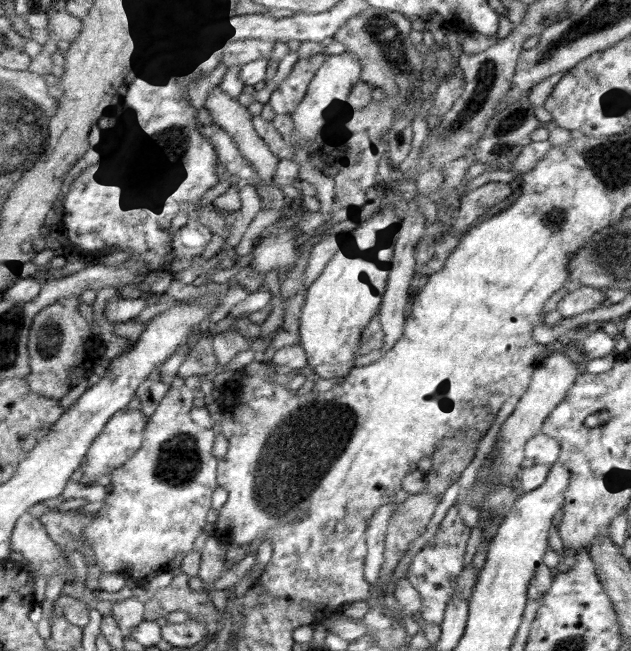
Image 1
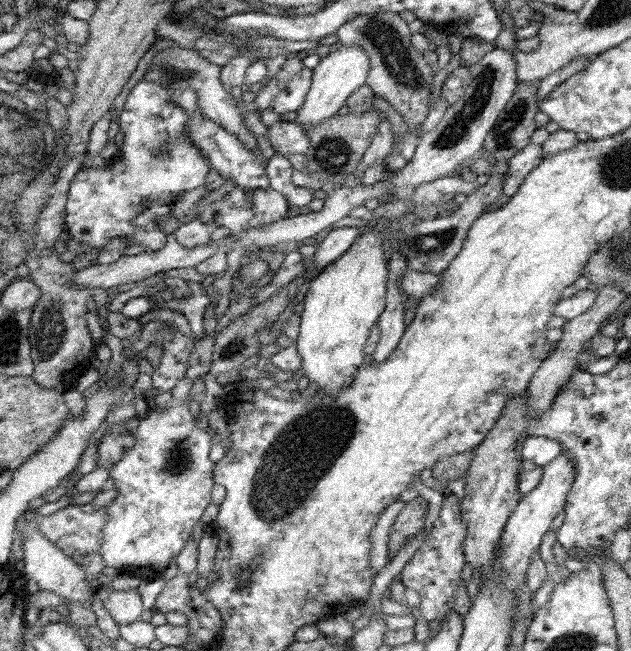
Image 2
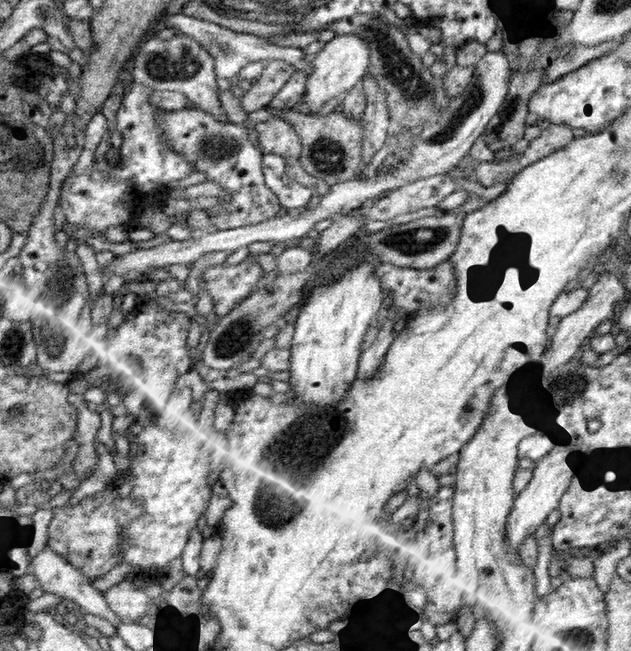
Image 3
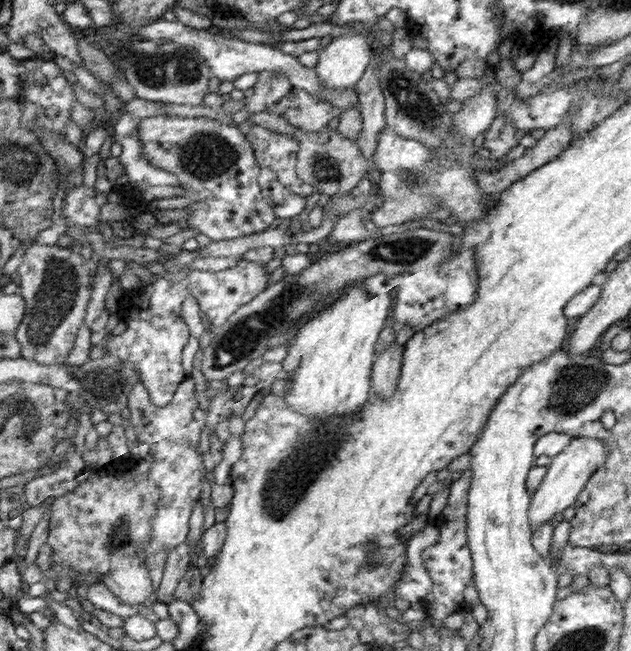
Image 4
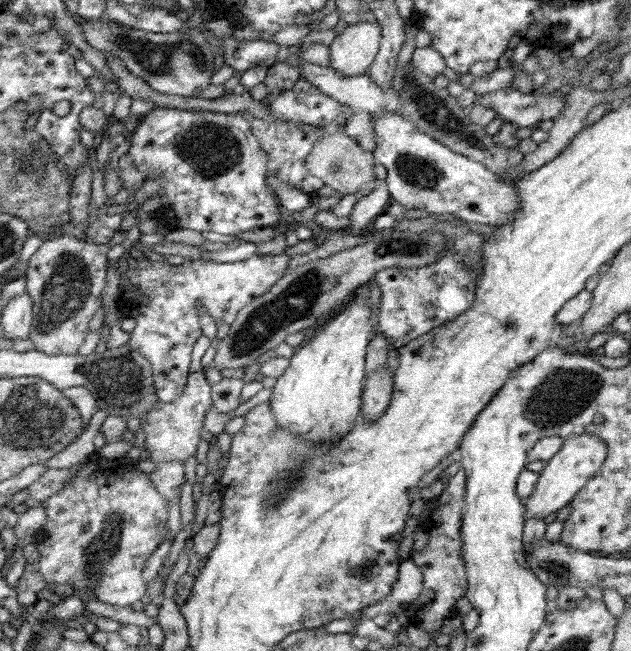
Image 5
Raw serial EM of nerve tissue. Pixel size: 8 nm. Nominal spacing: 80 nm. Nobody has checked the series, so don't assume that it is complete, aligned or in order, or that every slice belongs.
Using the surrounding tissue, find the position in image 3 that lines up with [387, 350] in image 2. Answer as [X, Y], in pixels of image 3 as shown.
[381, 346]

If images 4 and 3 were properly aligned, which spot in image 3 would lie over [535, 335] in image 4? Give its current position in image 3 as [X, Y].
[520, 336]

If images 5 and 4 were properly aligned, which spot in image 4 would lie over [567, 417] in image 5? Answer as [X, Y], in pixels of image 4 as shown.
[576, 412]

